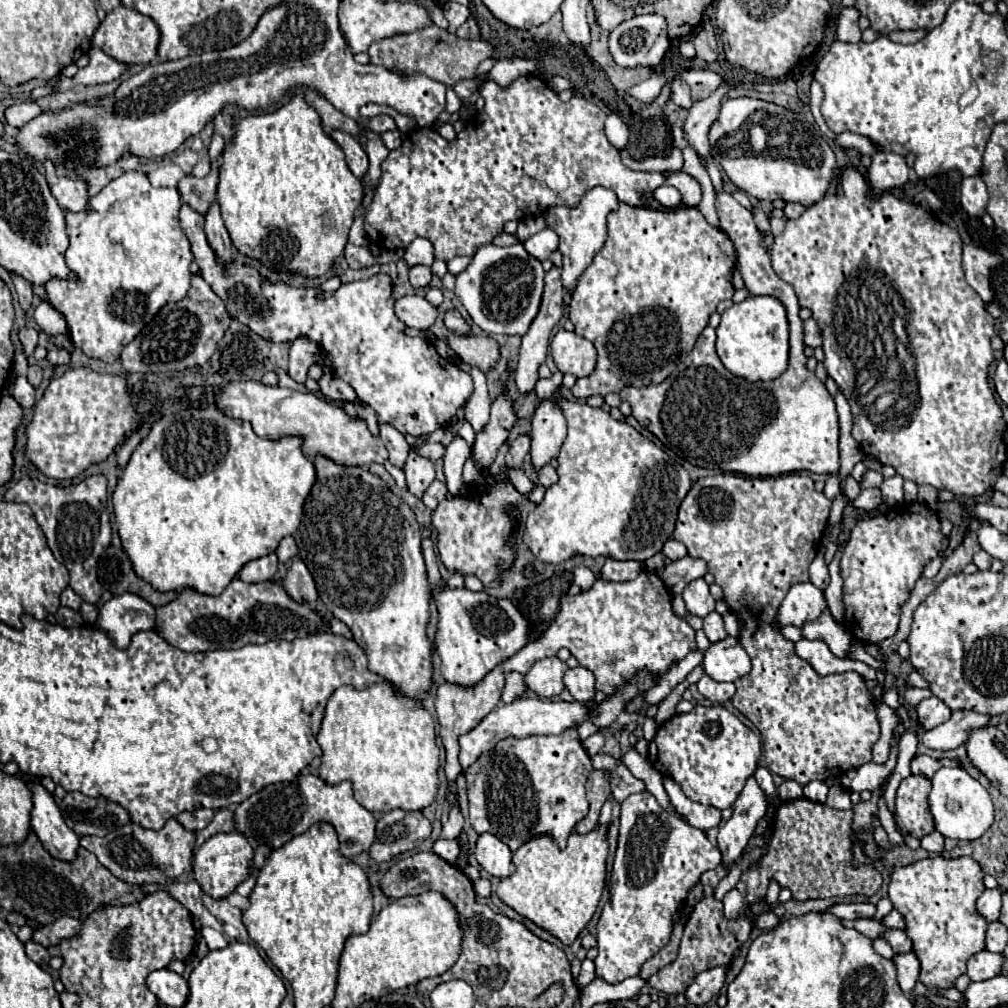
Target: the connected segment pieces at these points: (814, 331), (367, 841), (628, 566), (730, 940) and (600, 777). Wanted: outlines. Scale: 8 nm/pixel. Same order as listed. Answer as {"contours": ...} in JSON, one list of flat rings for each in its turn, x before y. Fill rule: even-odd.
{"contours":[[[807,319,803,323,803,329,805,329,805,345,821,347,821,331,819,331,815,319]],[[299,775,293,781,263,787,247,801,237,805,233,813,235,831,239,831,249,843,267,845,271,849,283,847,293,837,305,833,311,825,319,821,331,823,335,827,339,837,339,853,347,859,367,851,371,847,371,841,375,839,375,817,353,799,353,789,349,781,331,787,315,775]],[[607,557,601,575,607,581,631,581,639,575,639,571,643,571,643,563,641,561,617,561]],[[723,865,703,873,701,877,701,883,705,887,705,899,699,901,685,925,685,933,683,933,683,939,681,939,681,947,679,947,679,955,673,963,665,965,663,969,659,969,651,979,649,979,649,985,655,987,657,991,663,991,663,993,669,993,669,995,681,995,685,993,687,985,693,983,693,979,701,973,701,971,707,971,715,965,729,965,735,951,749,939,749,933,751,933,751,923,747,921,747,917,737,917,735,921,727,921,723,917,723,903,719,903,715,897,713,897,713,889,715,885,727,875,727,869,723,869]],[[593,769,593,771,589,773,589,779,587,779,589,813,587,813,587,817,583,817,583,819,577,823,577,829,579,829,579,831,581,831,581,825,583,825,583,831,595,829,597,819,599,819,599,811,601,811,601,805,611,797,609,777,605,777,605,775,611,775,611,773,609,773,609,771,597,771,597,769]]]}

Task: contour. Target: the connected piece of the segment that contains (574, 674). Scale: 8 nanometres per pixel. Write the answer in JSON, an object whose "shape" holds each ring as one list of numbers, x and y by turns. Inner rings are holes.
{"shape":[[577,665,573,669,567,669,567,673,563,677,563,683,577,701,583,701,583,703,591,705,593,693,595,693,595,677,589,669,585,669,581,665]]}

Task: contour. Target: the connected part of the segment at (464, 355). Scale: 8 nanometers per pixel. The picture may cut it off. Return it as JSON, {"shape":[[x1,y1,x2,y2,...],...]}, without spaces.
{"shape":[[449,335,449,347,471,367,479,367,483,373,489,373,499,361,499,343,491,337,465,337,465,335]]}

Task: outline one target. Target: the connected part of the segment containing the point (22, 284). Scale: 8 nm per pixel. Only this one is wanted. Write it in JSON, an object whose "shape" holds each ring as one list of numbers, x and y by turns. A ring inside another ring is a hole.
{"shape":[[9,273,11,279,13,279,13,285,15,285,15,291,17,291,17,299,21,303,23,309,29,309,31,307,31,299,33,299,33,287,27,279,23,279,21,275,17,273]]}

